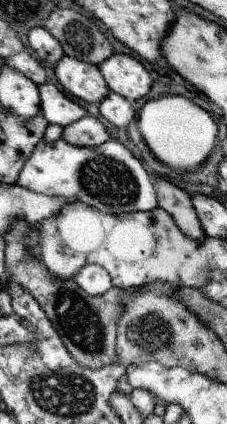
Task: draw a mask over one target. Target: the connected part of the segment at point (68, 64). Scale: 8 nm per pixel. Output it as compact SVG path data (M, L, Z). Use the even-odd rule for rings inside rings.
M64 56L54 67L65 92L85 103L102 103L110 90L97 66Z

